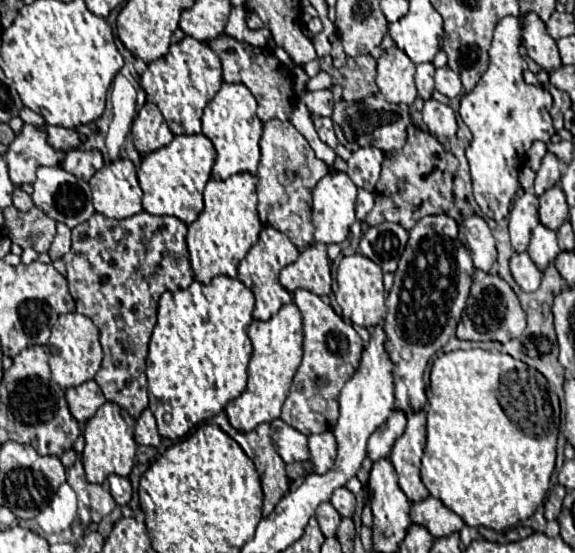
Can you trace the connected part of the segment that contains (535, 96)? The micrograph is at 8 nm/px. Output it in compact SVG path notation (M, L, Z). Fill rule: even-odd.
M504 17L494 29L494 39L490 47L488 71L480 77L476 87L462 95L460 117L470 127L474 139L466 149L466 159L470 165L474 199L486 217L494 221L504 219L510 213L516 193L520 193L518 175L526 163L526 151L540 139L548 141L556 131L552 125L550 109L552 95L542 87L524 83L522 71L526 61L520 57L520 25L516 17Z

